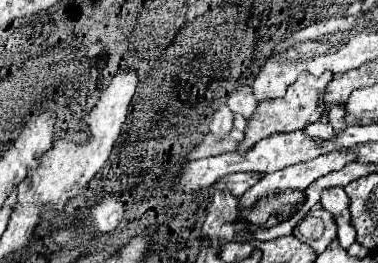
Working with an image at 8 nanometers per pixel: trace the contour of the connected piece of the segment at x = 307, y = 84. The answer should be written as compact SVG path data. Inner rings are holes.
M301 73L299 79L287 89L283 99L275 99L275 101L263 101L255 113L249 117L247 121L247 129L245 129L245 139L239 143L237 151L239 153L247 153L257 141L273 135L273 133L291 133L297 129L303 129L309 123L315 123L321 119L323 113L323 93L327 83L333 79L331 73L323 73L321 77L313 77L309 73Z

